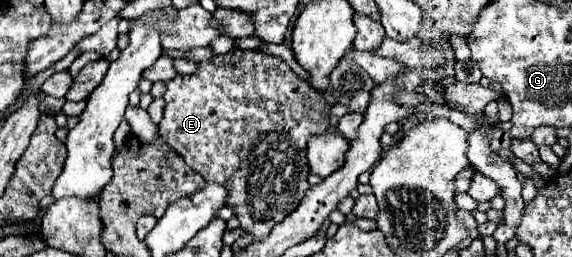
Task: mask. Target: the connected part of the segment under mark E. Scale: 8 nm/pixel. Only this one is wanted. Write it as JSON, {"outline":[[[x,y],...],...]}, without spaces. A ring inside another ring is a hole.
{"outline":[[[234,49],[226,55],[216,55],[212,61],[202,61],[200,63],[200,69],[194,73],[194,75],[176,75],[174,79],[170,79],[170,83],[166,83],[166,93],[164,93],[164,101],[166,101],[166,107],[164,107],[164,117],[160,121],[160,135],[162,139],[194,169],[198,171],[206,181],[218,181],[222,183],[226,189],[228,189],[228,199],[226,199],[226,205],[234,209],[236,217],[240,219],[240,229],[246,233],[246,235],[252,235],[254,241],[260,241],[260,239],[266,239],[266,235],[270,235],[272,227],[278,225],[280,221],[284,221],[286,215],[290,215],[302,201],[302,197],[306,195],[308,191],[308,161],[306,161],[306,143],[312,135],[320,135],[328,129],[328,123],[330,123],[330,115],[328,115],[328,103],[326,99],[314,91],[308,83],[304,83],[302,79],[296,77],[296,73],[280,59],[280,57],[274,57],[274,55],[268,55],[268,53],[262,53],[262,51],[244,51],[244,49]]]}

